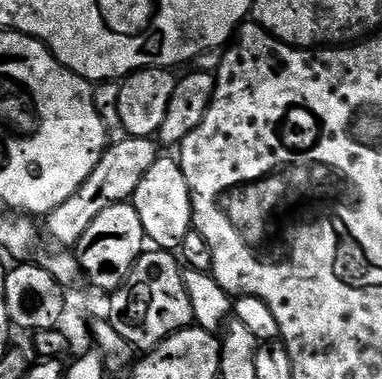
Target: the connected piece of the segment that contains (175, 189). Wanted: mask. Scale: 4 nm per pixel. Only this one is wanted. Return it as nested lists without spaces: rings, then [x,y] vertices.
[[[166,154],[159,155],[158,161],[144,174],[140,186],[136,186],[136,194],[132,197],[136,214],[140,214],[140,226],[144,226],[147,241],[158,250],[178,250],[186,240],[186,235],[191,235],[194,227],[194,211],[192,210],[192,194],[188,186],[188,178],[184,178],[184,170],[177,159],[174,160]]]

